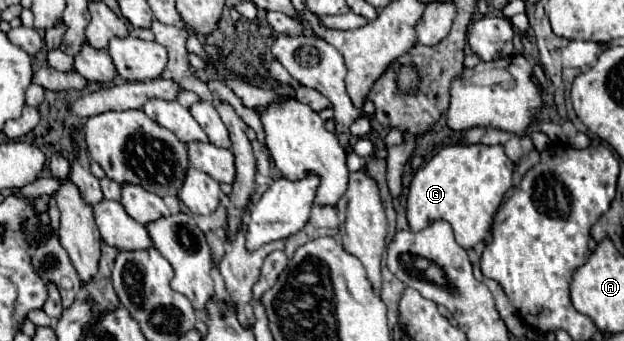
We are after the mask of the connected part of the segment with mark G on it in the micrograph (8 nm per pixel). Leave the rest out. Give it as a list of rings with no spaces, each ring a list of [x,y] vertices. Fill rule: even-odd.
[[[456,143],[442,147],[412,177],[406,207],[412,231],[424,229],[434,219],[444,219],[452,225],[458,245],[464,249],[474,247],[478,241],[486,239],[492,217],[506,191],[512,187],[512,171],[514,163],[504,153],[504,145]]]

